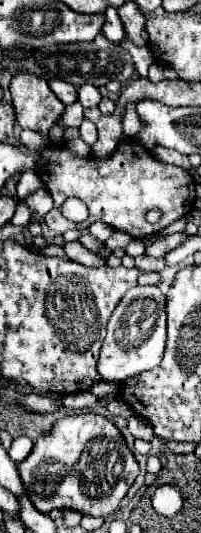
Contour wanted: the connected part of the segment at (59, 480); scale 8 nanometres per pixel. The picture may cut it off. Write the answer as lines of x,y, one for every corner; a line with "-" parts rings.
99,413
65,415
55,421
51,431
35,441
31,453
17,469
37,511
73,509
89,517
113,513
139,475
139,465
125,437
111,419

